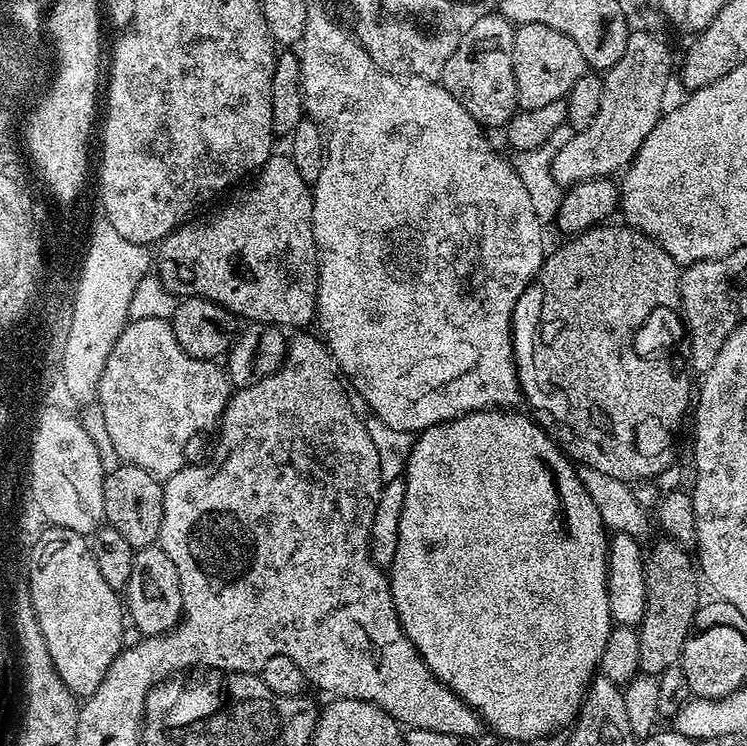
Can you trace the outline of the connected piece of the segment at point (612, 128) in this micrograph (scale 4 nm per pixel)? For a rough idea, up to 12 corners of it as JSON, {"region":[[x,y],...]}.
{"region":[[629,31],[586,130],[552,155],[556,184],[611,177],[660,121],[672,52]]}

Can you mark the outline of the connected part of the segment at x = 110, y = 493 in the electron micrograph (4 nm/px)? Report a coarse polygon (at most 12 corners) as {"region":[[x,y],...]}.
{"region":[[133,464],[104,478],[104,519],[134,550],[157,543],[164,485]]}

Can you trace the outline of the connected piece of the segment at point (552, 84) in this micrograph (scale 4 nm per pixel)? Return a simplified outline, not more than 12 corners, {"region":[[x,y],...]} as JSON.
{"region":[[541,24],[515,29],[516,103],[564,100],[582,50]]}

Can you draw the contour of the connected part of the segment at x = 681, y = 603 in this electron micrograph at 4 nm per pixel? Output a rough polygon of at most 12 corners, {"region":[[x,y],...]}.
{"region":[[660,538],[644,557],[640,672],[680,663],[702,603],[689,549]]}

